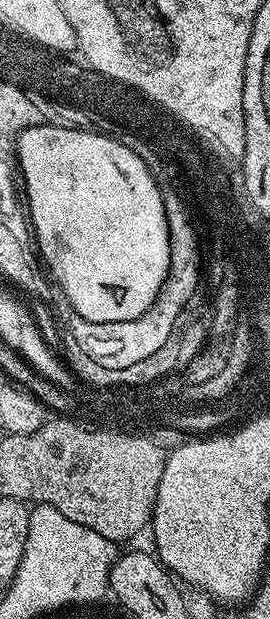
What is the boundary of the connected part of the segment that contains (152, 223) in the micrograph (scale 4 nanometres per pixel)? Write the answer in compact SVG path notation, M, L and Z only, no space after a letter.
M56 125L29 127L19 134L16 161L19 173L25 177L25 197L40 261L66 294L73 312L99 322L135 321L143 316L159 296L169 270L167 202L149 166L119 139Z

